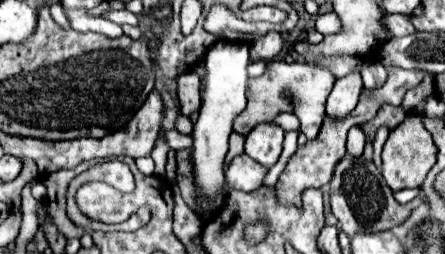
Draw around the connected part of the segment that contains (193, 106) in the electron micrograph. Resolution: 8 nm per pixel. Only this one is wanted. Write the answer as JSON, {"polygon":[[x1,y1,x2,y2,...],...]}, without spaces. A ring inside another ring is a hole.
{"polygon":[[186,72,178,77,177,99,181,113,192,118,200,108,200,76,196,72]]}

